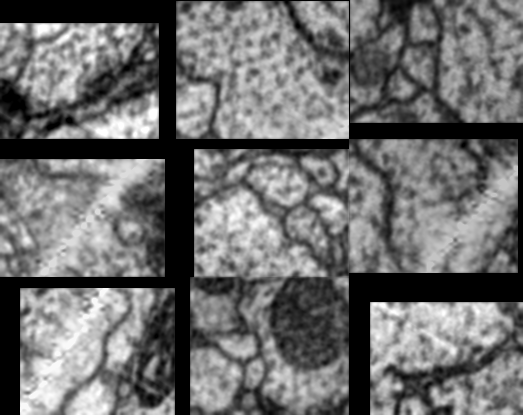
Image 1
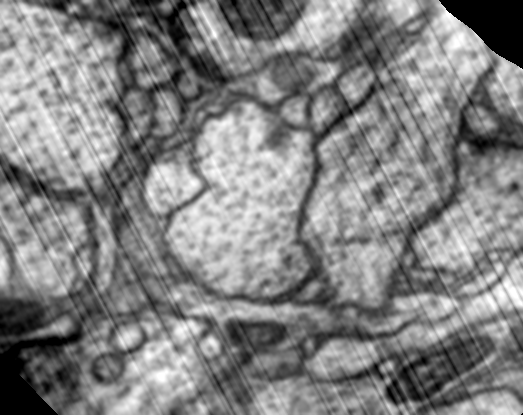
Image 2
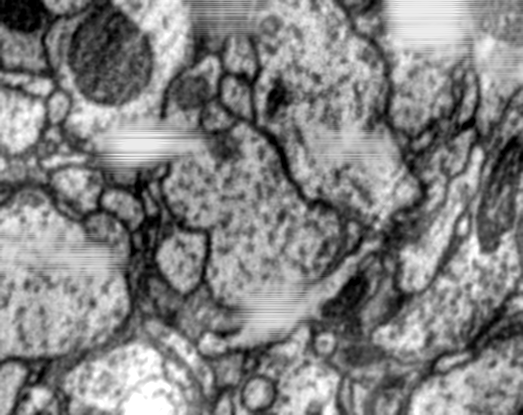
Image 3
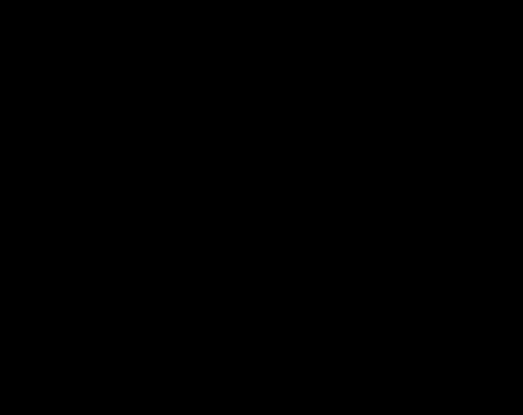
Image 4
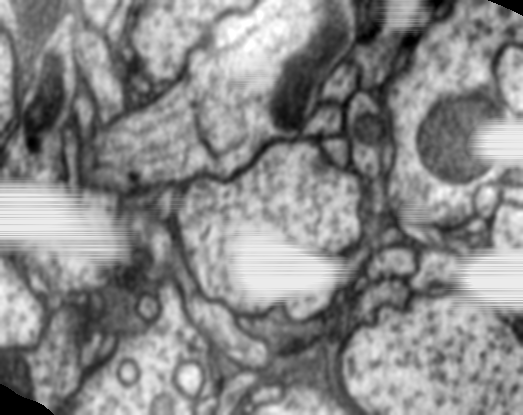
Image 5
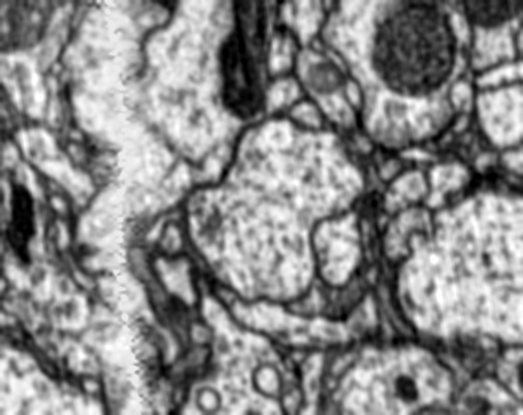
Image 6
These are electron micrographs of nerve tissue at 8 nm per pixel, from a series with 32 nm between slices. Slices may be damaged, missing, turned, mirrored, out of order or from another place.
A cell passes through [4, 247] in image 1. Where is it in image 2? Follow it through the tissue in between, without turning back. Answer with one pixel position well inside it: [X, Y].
[83, 262]

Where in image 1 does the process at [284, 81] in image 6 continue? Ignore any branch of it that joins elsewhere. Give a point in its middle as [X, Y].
[416, 60]

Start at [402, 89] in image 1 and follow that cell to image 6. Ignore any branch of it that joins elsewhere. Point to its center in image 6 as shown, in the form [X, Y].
[307, 112]

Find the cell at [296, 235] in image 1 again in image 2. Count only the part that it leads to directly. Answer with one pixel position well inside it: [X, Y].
[136, 106]

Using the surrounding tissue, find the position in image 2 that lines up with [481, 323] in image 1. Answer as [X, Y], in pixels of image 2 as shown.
[79, 165]

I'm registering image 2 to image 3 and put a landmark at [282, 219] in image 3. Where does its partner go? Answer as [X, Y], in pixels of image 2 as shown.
[267, 231]

